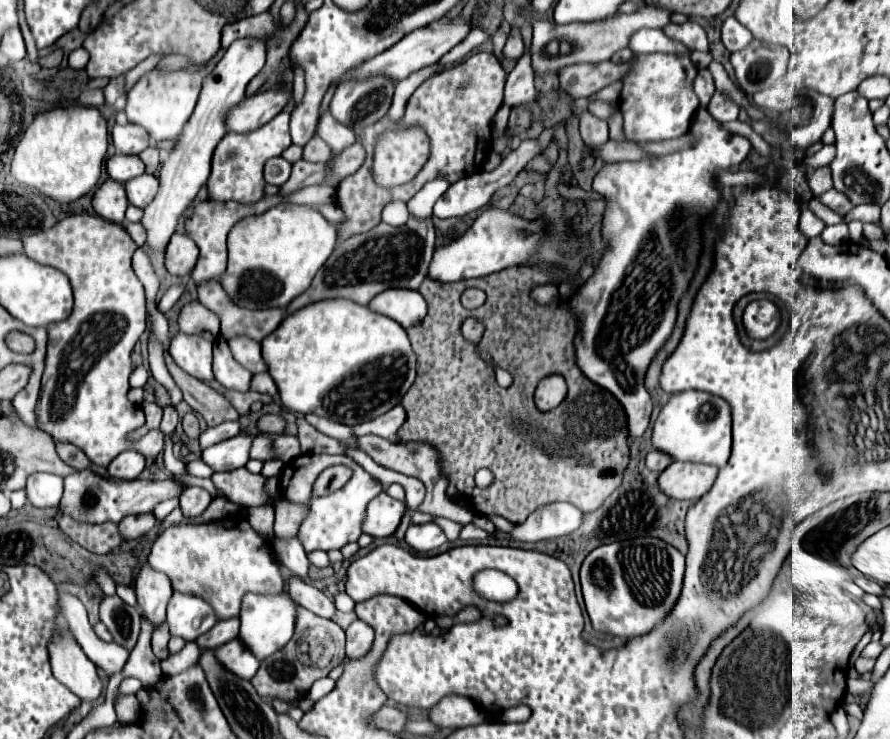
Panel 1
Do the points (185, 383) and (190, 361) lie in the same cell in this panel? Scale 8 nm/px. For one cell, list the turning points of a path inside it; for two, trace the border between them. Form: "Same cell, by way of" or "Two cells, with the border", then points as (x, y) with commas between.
Two cells, with the border (168, 354), (187, 375), (209, 384)

